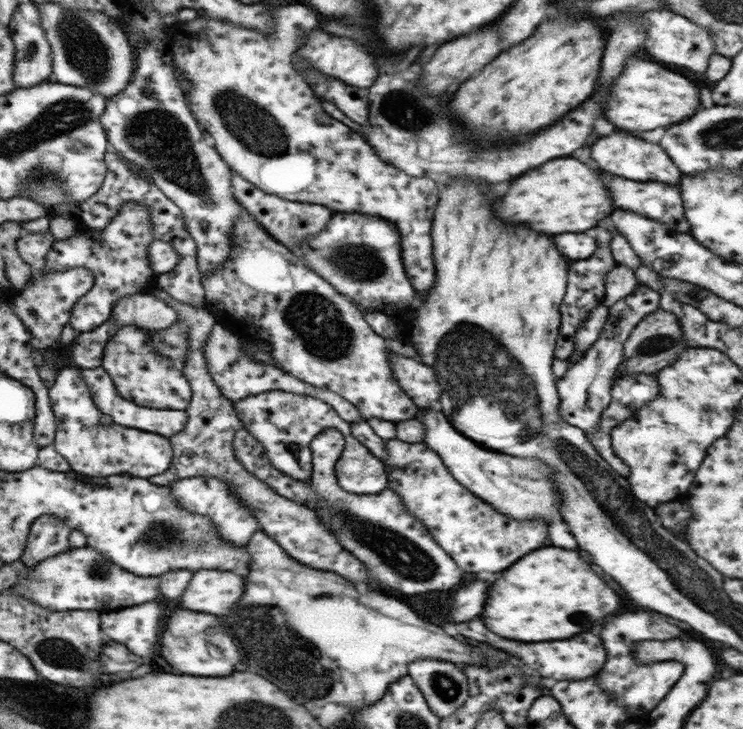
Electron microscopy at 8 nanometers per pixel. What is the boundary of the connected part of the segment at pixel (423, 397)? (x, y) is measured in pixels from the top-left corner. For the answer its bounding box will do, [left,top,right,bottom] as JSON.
[388,352,442,408]

